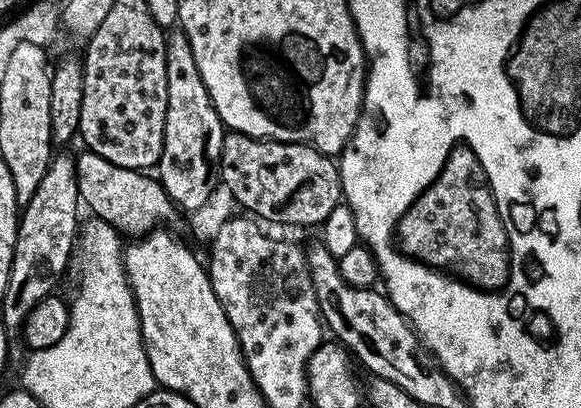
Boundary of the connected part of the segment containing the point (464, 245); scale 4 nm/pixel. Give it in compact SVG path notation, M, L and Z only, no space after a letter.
M469 138L449 142L437 174L393 218L389 246L405 262L413 262L413 266L421 266L421 270L429 270L429 274L437 274L453 286L465 286L481 298L509 298L509 286L513 286L513 234L509 234L509 222L501 214L501 198L497 198L497 186L489 178L489 166L481 162L481 154Z

